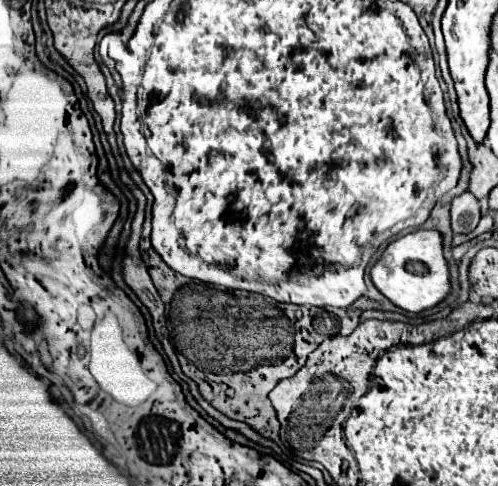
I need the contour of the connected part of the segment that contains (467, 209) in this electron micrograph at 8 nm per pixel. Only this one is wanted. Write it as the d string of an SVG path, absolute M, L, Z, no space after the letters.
M464 191L462 195L452 199L450 227L454 233L470 233L478 225L480 217L482 215L480 215L478 199L470 191Z

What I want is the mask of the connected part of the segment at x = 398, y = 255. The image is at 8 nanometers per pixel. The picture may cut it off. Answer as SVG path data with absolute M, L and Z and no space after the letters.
M412 231L384 249L380 259L370 271L374 287L398 309L408 313L420 313L438 305L450 293L448 265L442 255L442 235L438 231Z

